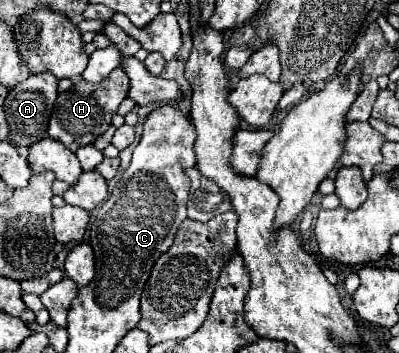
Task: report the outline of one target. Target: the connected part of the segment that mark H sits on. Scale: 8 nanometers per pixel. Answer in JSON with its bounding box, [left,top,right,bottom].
[47,68,129,152]

